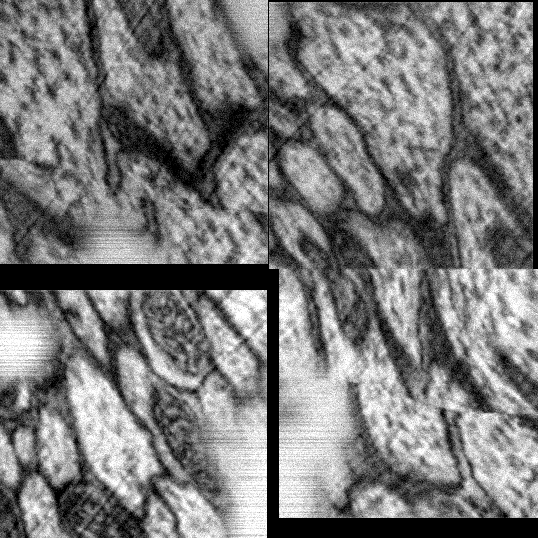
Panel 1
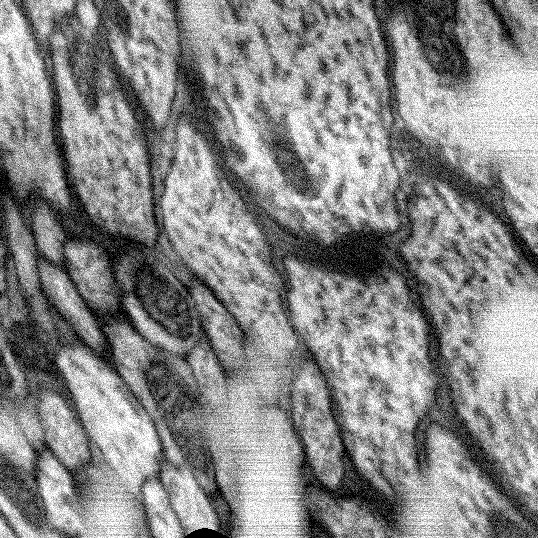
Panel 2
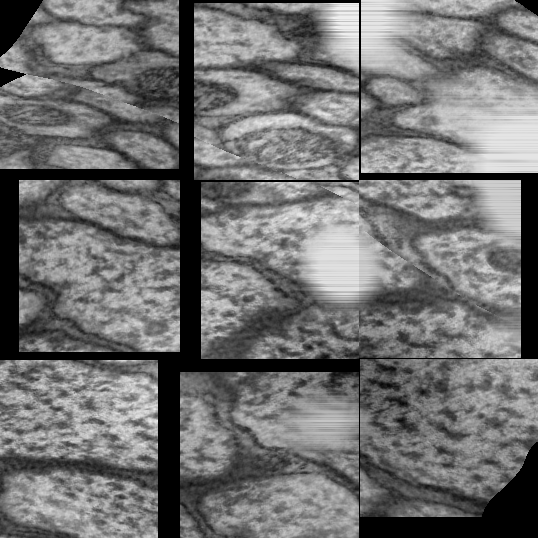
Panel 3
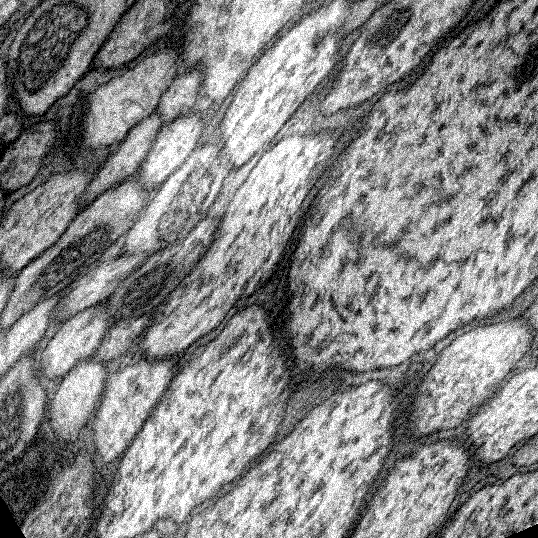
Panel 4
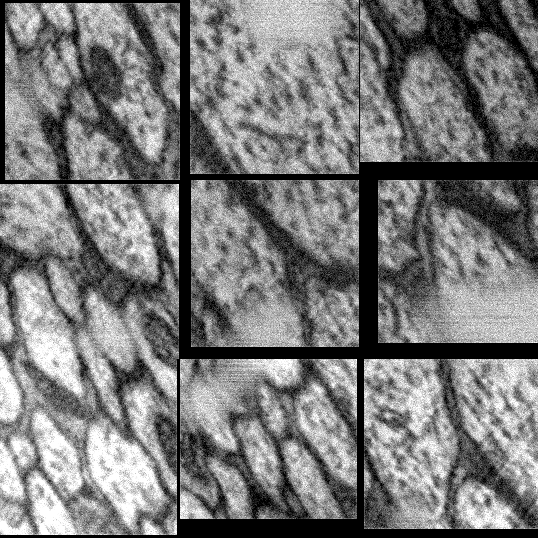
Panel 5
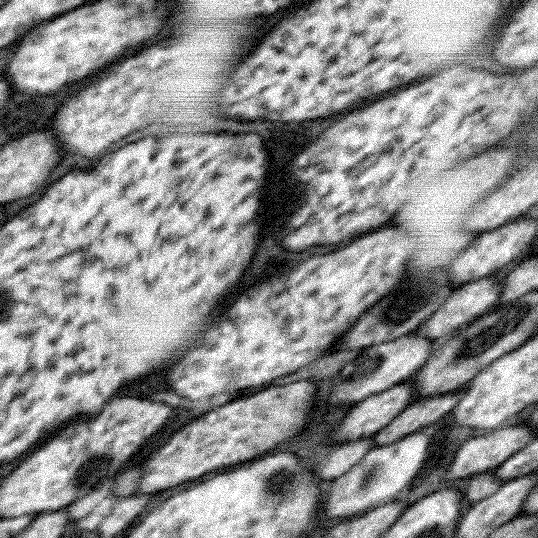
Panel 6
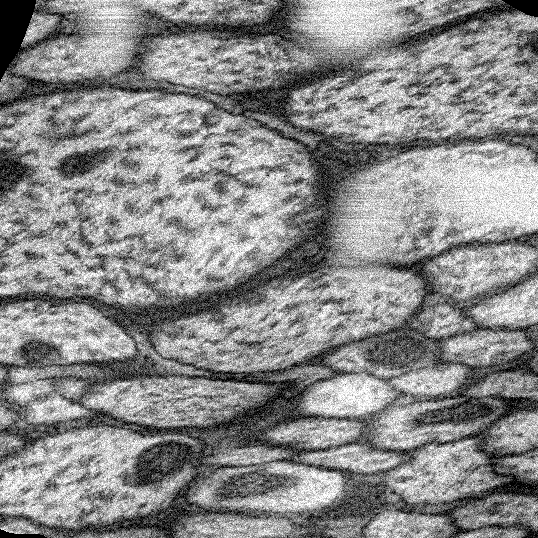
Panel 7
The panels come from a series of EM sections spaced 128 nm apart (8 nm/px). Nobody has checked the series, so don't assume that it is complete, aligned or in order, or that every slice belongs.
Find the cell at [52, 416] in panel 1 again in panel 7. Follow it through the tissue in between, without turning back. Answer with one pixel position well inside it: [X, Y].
[399, 527]

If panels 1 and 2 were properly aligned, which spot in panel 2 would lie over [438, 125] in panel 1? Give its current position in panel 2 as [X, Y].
[414, 374]

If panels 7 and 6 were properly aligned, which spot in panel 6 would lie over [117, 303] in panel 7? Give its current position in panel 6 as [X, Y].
[140, 380]

